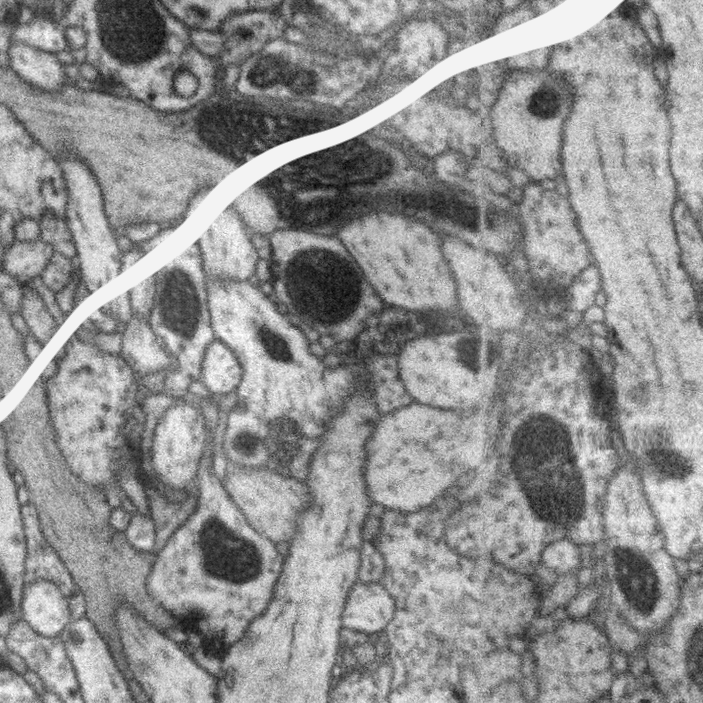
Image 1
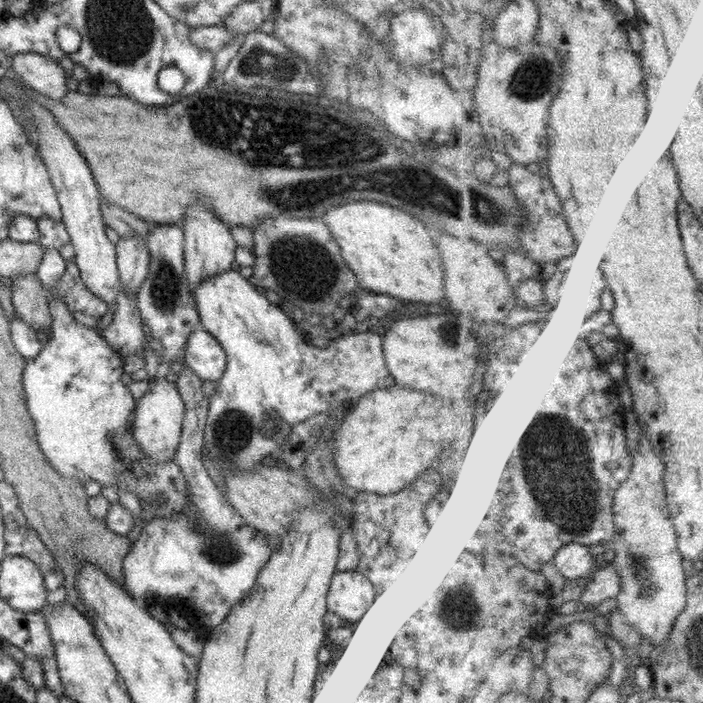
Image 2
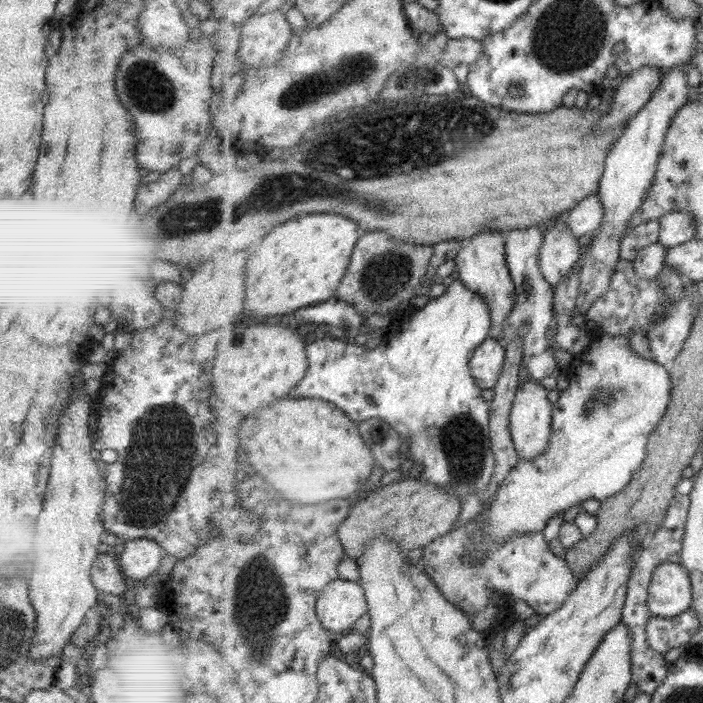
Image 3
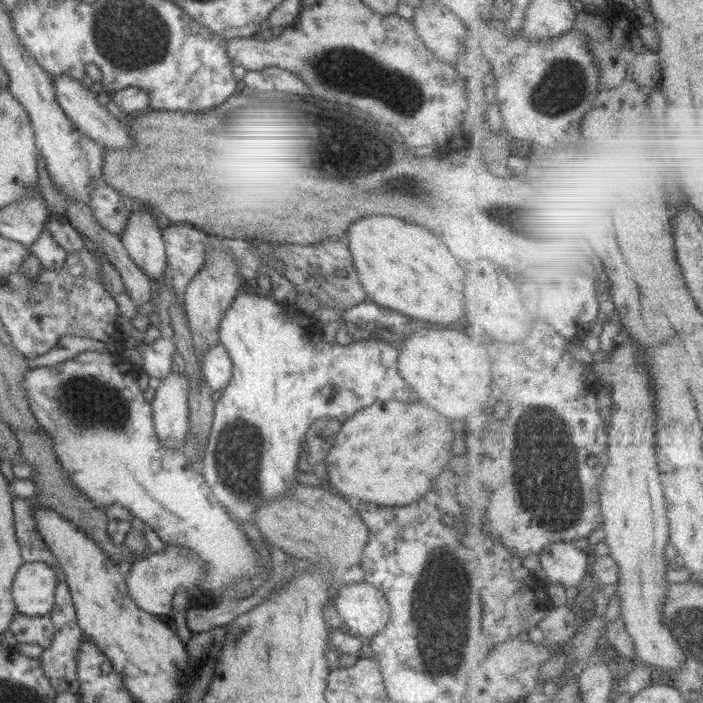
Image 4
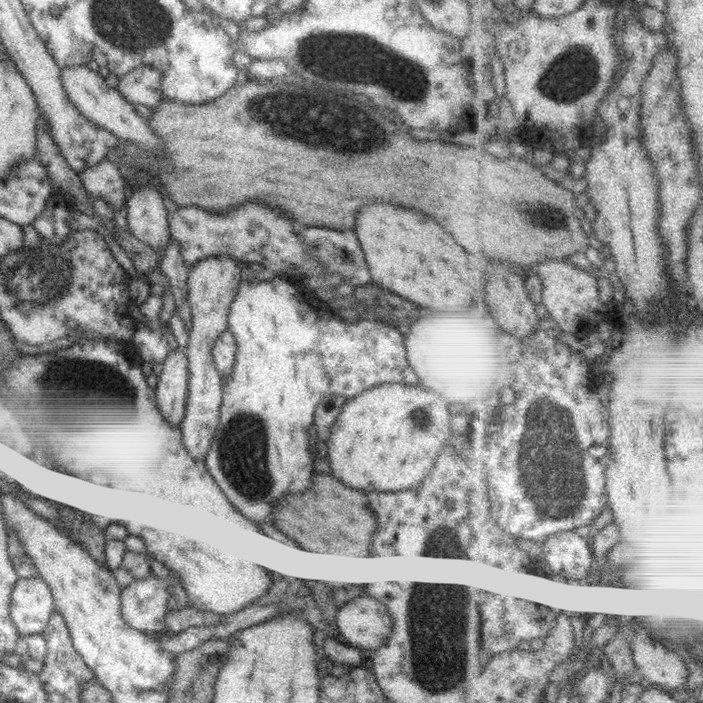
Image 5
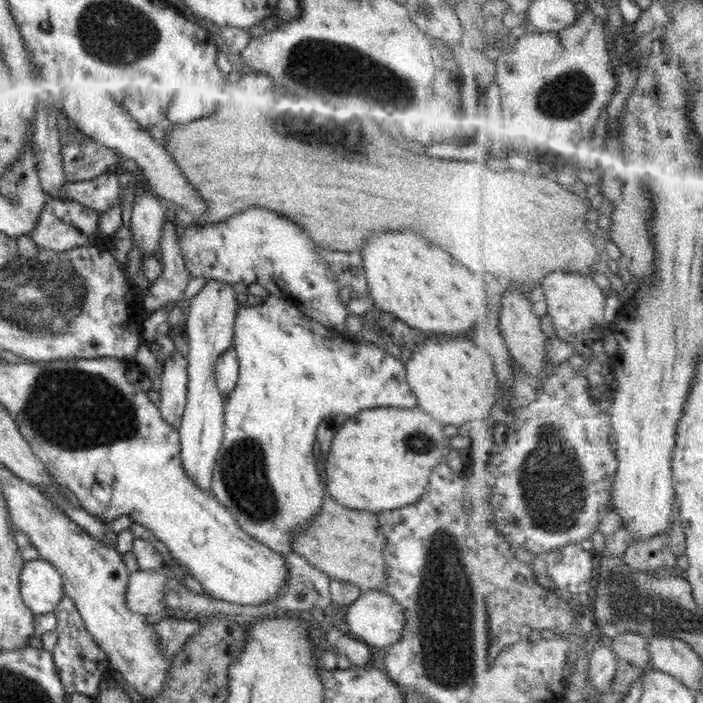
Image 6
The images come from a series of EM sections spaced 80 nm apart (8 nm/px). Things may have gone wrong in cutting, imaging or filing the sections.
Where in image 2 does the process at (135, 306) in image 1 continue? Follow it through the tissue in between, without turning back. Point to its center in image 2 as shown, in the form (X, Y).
(133, 257)

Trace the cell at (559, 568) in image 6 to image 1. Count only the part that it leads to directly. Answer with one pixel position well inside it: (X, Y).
(563, 556)

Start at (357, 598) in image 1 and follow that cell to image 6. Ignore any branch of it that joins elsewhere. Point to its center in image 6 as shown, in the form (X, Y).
(375, 618)

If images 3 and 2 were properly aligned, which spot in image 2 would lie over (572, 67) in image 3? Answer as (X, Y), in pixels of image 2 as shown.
(114, 57)

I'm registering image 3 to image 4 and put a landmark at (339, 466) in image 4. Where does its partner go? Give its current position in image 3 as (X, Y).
(363, 466)

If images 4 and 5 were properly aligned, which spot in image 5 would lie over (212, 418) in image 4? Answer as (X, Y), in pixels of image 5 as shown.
(216, 403)

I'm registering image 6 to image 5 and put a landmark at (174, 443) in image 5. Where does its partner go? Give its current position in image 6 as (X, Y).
(176, 456)

